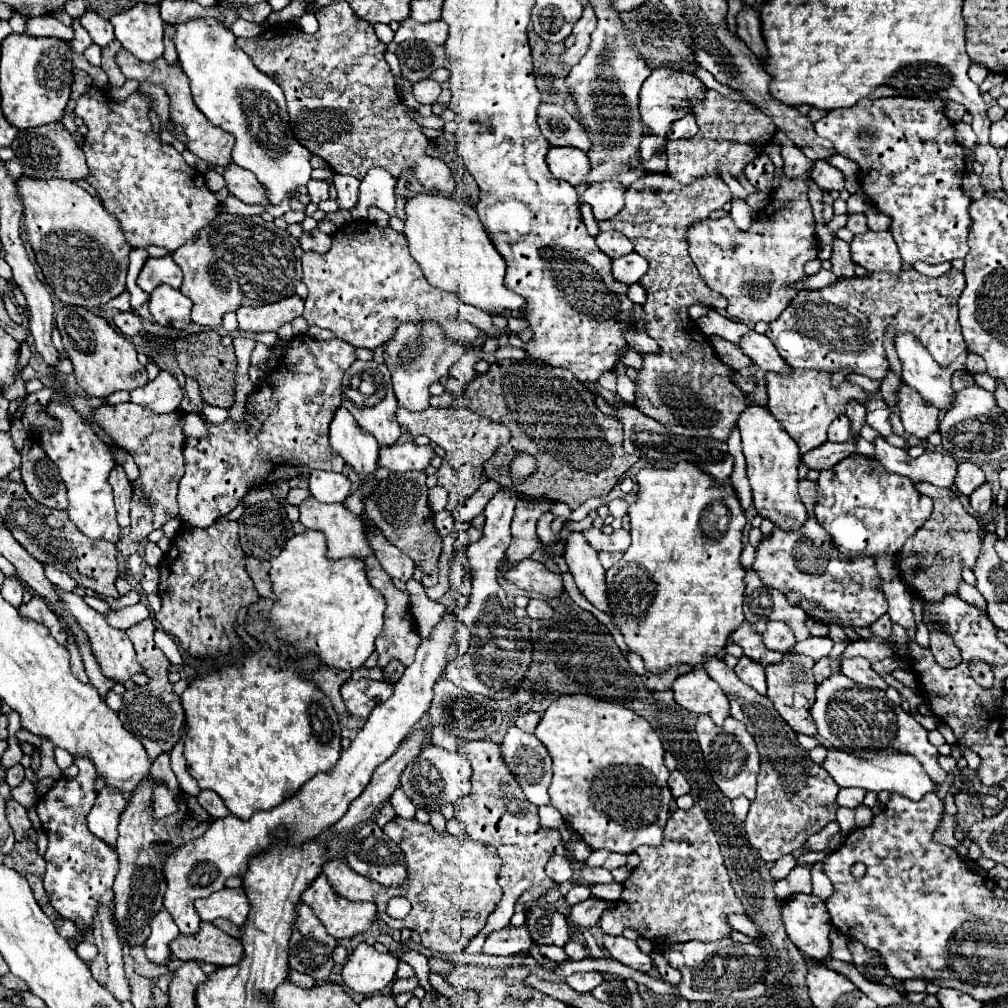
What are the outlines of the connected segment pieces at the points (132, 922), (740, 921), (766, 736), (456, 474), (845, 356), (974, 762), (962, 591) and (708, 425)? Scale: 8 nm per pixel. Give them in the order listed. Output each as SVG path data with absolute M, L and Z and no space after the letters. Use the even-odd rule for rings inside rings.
M163 752L155 758L155 762L151 764L149 778L145 778L139 784L141 786L137 786L135 794L129 798L127 808L123 810L119 818L119 840L115 850L119 854L121 868L113 884L115 898L117 898L117 920L119 920L117 932L119 932L119 938L131 946L143 944L147 940L151 932L151 920L163 908L163 894L167 890L167 882L163 874L165 858L173 854L179 846L185 846L201 838L201 834L205 834L205 830L213 822L213 818L207 814L207 810L201 808L197 798L183 792L183 788L179 786L179 780L175 778L171 770L169 752ZM159 782L165 782L165 786L173 790L173 794L177 796L177 812L167 818L155 820L149 808L151 808L153 788Z
M735 914L735 918L733 920L729 920L729 924L737 930L737 932L743 932L743 934L747 934L747 936L751 936L751 938L763 938L763 934L759 934L759 928L747 918L747 916L739 916L739 914Z
M709 658L709 662L705 662L703 668L707 670L707 674L711 678L715 678L715 682L721 686L721 690L729 698L729 702L731 702L729 714L733 718L741 720L757 742L757 748L759 748L759 754L761 754L761 772L759 772L759 784L757 784L757 798L751 802L751 810L745 818L745 832L747 832L751 846L759 850L759 856L765 862L775 862L783 854L789 854L789 852L795 852L797 848L801 848L811 834L821 830L827 822L835 820L835 812L839 808L837 802L835 802L839 786L833 782L833 778L829 776L829 772L823 766L819 766L811 760L809 752L797 742L797 734L777 714L777 710L773 708L773 704L769 702L767 696L761 696L751 686L745 686L737 678L737 674L727 668L727 664L721 658Z
M401 406L397 410L397 422L411 436L425 434L431 438L431 442L445 450L443 464L437 470L437 484L449 492L449 502L445 508L447 512L455 512L455 506L461 500L477 492L477 488L487 480L483 464L495 454L497 446L509 440L509 430L505 426L465 408L427 408L421 412L411 412Z
M905 270L899 276L873 272L871 276L863 278L841 278L831 286L819 290L801 290L799 294L795 294L795 298L781 312L781 316L775 322L769 322L769 330L765 334L773 340L779 354L793 368L817 368L825 372L851 370L857 374L865 374L875 382L883 382L883 378L891 372L889 360L883 354L883 340L889 328L893 328L895 334L909 332L915 338L919 338L919 342L925 344L935 362L941 366L949 366L961 352L967 350L957 322L957 300L963 288L965 276L957 270L949 270L949 274L943 274L939 278L927 278L917 270Z
M958 743L955 744L955 745L951 745L951 748L958 748L961 751L963 757L968 762L968 767L969 768L974 769L974 770L979 768L979 766L981 764L981 759L973 751L971 751L970 749L966 749L966 748L962 747Z
M961 584L961 588L959 588L959 596L961 596L963 600L967 600L971 606L977 606L983 614L987 614L987 604L985 604L985 598L981 598L981 594L975 590L975 586Z
M651 172L651 174L641 176L629 186L627 204L619 214L615 214L613 218L605 222L597 222L599 228L621 230L627 238L633 240L635 252L641 254L649 262L649 272L645 274L645 278L641 278L641 284L647 288L647 304L643 308L647 314L647 332L651 338L657 340L657 344L661 346L661 352L643 356L645 362L641 368L641 378L637 380L635 406L643 414L667 426L667 430L673 434L685 434L685 436L695 436L695 438L709 436L709 438L717 438L723 442L729 438L731 430L735 428L739 414L747 408L747 400L745 400L745 394L737 388L737 384L731 378L735 370L717 358L717 354L713 352L709 344L709 338L697 330L695 322L689 322L691 318L687 314L687 308L693 302L703 302L717 309L726 308L728 302L703 282L697 266L693 266L693 260L689 258L689 252L683 244L683 232L689 224L699 220L699 216L703 218L703 216L709 216L713 210L723 208L727 200L731 200L731 192L729 192L729 186L719 176L701 178L701 182L695 182L693 186L681 186L679 182L673 182L669 174Z

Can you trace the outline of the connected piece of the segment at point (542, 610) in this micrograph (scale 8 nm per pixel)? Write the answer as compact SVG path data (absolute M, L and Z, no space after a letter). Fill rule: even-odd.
M533 598L533 600L529 600L529 604L527 604L527 614L529 614L529 618L533 618L533 620L547 620L547 618L551 618L553 616L553 608L549 606L549 602L545 602L545 600L537 600L537 598Z

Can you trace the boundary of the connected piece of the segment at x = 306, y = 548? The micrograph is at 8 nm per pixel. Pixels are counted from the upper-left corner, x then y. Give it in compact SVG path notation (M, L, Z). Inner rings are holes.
M307 530L303 534L295 534L285 550L277 558L271 560L269 570L273 590L277 594L277 600L269 612L269 622L275 626L275 634L283 642L291 642L297 648L297 658L305 656L307 652L317 652L321 662L333 668L341 670L355 670L363 666L363 662L373 654L375 638L383 630L383 614L387 608L385 598L379 594L377 588L371 586L365 562L361 558L343 558L343 560L331 560L327 558L327 542L325 534L319 530Z

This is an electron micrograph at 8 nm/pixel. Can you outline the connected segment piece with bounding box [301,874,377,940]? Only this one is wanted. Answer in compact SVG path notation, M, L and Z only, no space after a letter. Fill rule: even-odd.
M319 874L301 894L301 902L309 904L327 932L337 940L367 934L377 920L377 906L341 898L329 886L325 874Z

